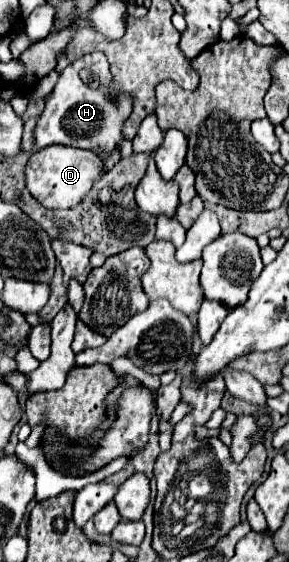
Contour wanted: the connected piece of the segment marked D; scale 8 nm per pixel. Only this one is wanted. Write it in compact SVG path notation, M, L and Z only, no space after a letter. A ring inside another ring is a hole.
M48 145L30 155L26 165L26 185L30 193L48 209L72 209L84 201L84 195L102 177L102 159L94 151L84 151L68 145Z

